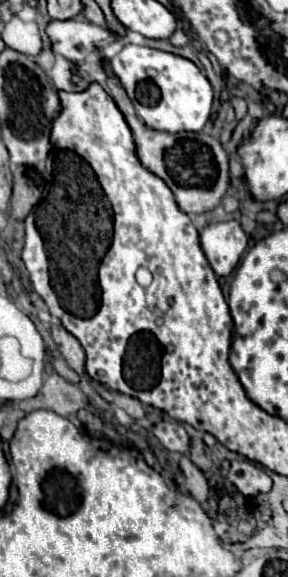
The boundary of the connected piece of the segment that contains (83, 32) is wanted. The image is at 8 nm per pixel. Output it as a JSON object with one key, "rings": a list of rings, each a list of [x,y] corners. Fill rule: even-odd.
{"rings":[[[76,16],[76,18],[70,18],[70,20],[64,20],[64,22],[58,22],[58,20],[52,20],[48,26],[46,26],[46,36],[52,44],[52,52],[55,54],[55,63],[53,71],[51,72],[51,79],[56,86],[56,90],[64,90],[67,92],[74,92],[83,90],[90,84],[90,82],[98,82],[104,90],[110,95],[110,90],[106,84],[106,75],[100,69],[99,62],[102,59],[102,48],[114,40],[118,40],[120,36],[104,26],[98,26],[98,24],[92,24],[88,22],[84,16]],[[76,66],[81,74],[81,79],[78,83],[72,85],[70,83],[71,67]]]}

